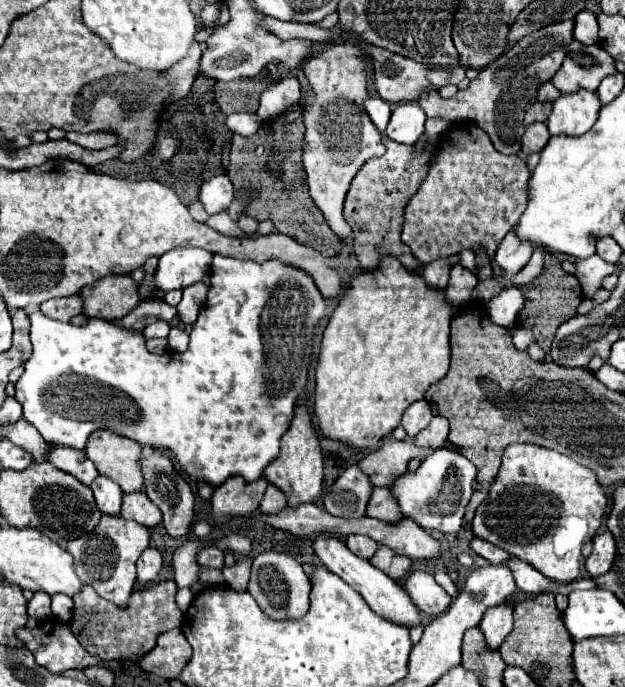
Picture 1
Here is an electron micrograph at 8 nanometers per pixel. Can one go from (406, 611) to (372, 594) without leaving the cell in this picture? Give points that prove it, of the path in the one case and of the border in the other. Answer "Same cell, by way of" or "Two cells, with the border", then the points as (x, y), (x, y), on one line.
Same cell, by way of (378, 584)

